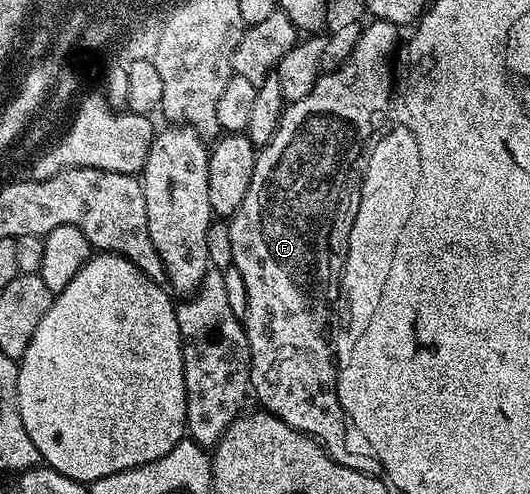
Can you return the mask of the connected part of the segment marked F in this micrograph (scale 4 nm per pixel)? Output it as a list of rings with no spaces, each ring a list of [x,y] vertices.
[[[384,20],[370,23],[370,26],[361,26],[355,52],[347,56],[338,70],[322,73],[315,88],[311,88],[303,100],[295,100],[284,107],[278,130],[266,146],[260,147],[251,188],[247,188],[243,204],[239,204],[231,218],[235,223],[235,268],[247,287],[247,312],[243,321],[251,348],[249,385],[252,397],[257,397],[265,405],[262,407],[283,420],[283,424],[291,424],[291,428],[320,442],[340,466],[377,476],[382,473],[378,458],[345,446],[341,410],[337,410],[337,398],[333,398],[333,366],[329,366],[329,350],[325,350],[325,341],[321,338],[325,314],[331,309],[329,229],[341,198],[337,185],[356,160],[361,145],[368,140],[373,130],[373,117],[390,109],[391,91],[395,86],[393,65],[399,46],[398,27]]]

